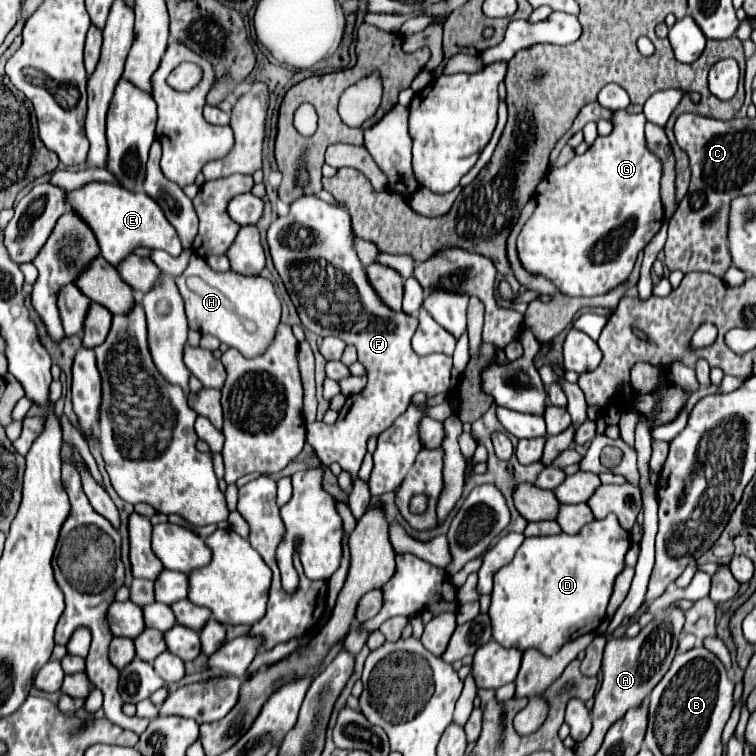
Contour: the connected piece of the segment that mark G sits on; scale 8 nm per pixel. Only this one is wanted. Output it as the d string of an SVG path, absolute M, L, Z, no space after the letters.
M616 111L614 129L610 135L596 137L584 155L578 155L568 165L554 169L536 187L538 207L518 237L518 257L530 273L548 277L562 293L570 297L604 295L624 283L634 269L638 253L662 227L662 161L646 145L644 123L644 113L630 115L626 111Z

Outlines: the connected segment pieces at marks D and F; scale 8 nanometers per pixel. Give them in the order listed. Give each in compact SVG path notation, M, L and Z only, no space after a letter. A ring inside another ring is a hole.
M614 515L586 525L576 535L560 533L552 537L526 537L512 563L494 575L490 605L494 641L498 641L502 647L516 647L520 651L534 647L544 655L554 655L566 641L598 629L606 617L606 605L612 595L614 579L624 569L624 555L630 541L630 533L618 525Z
M300 197L290 205L290 213L286 217L278 217L270 229L268 229L268 245L270 253L276 265L276 271L280 273L292 303L298 309L298 315L302 319L304 329L320 335L320 337L340 337L348 345L354 345L358 349L358 361L368 369L368 385L358 395L350 395L344 403L344 407L338 413L338 421L334 425L324 425L322 421L314 421L306 425L306 441L314 447L318 459L324 465L338 463L344 471L350 471L352 475L358 473L360 463L366 455L366 441L370 435L380 435L410 403L410 397L418 391L426 393L428 399L440 395L450 385L450 371L452 371L452 357L450 355L430 355L420 357L414 353L410 341L416 333L416 317L406 315L404 311L392 311L380 297L376 297L376 289L372 289L364 265L358 259L358 253L354 249L356 235L352 233L352 221L346 209L328 205L318 197ZM330 293L346 293L340 299L330 299Z

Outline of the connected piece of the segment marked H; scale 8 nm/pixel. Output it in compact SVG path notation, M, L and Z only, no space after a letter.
M192 255L186 271L180 277L176 277L176 285L186 303L186 315L188 315L190 329L194 329L202 335L218 337L224 345L238 349L244 357L256 357L256 355L264 353L264 349L268 349L268 345L272 345L274 333L276 333L276 329L280 325L280 317L282 317L282 303L274 291L272 281L268 281L260 275L248 277L242 273L232 273L232 271L220 273L220 271L210 269L210 265L206 265L206 261L202 257Z

